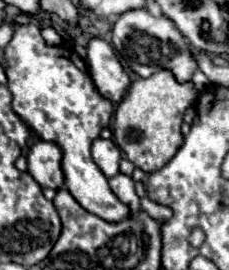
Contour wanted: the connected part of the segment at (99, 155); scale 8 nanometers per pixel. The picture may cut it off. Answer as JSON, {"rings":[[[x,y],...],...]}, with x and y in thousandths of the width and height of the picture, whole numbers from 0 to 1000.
{"rings":[[[424,507],[397,544],[415,604],[441,619],[459,656],[493,656],[520,641],[520,596],[528,596],[528,559],[485,515],[441,515]]]}

